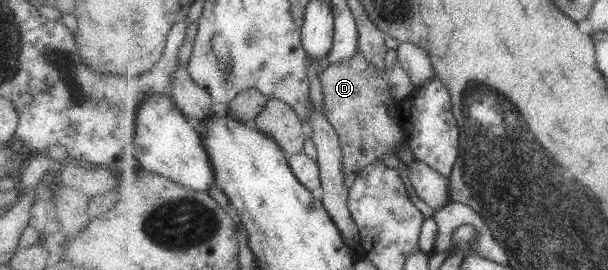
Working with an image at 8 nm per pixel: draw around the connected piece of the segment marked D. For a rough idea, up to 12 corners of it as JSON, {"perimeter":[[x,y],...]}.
{"perimeter":[[360,52],[323,66],[324,114],[346,174],[395,155],[385,73]]}

